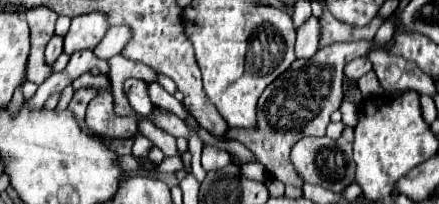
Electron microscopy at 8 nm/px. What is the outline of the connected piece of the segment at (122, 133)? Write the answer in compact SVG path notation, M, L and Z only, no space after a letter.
M83 73L73 81L73 89L97 87L99 95L87 107L87 127L103 139L129 139L137 133L137 117L117 117L113 111L111 83L105 75Z

